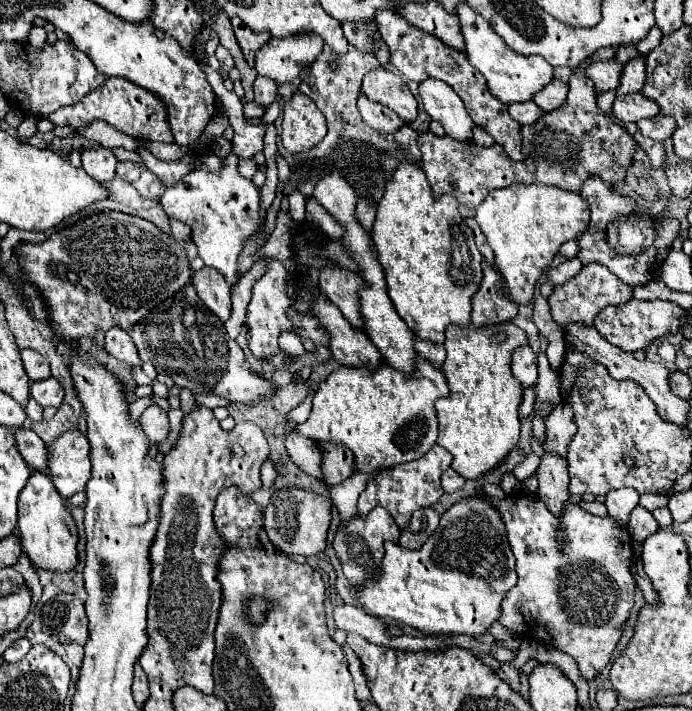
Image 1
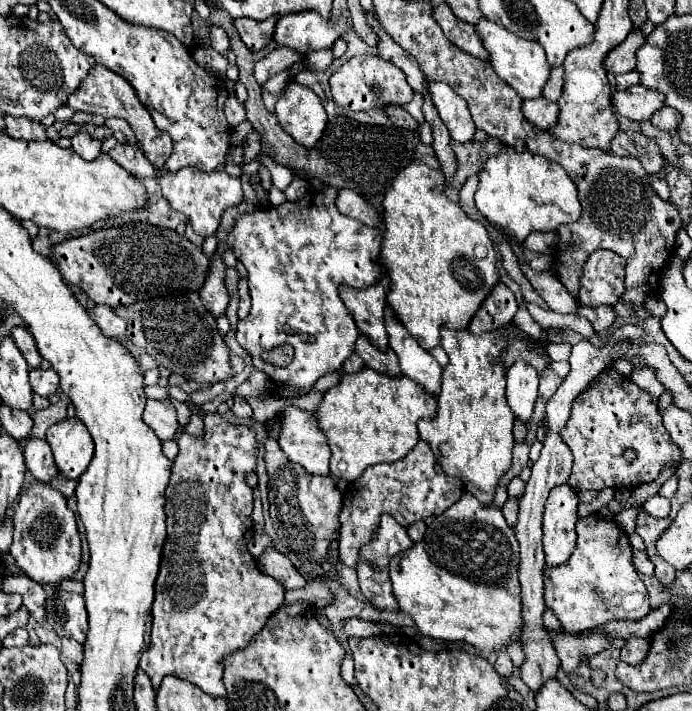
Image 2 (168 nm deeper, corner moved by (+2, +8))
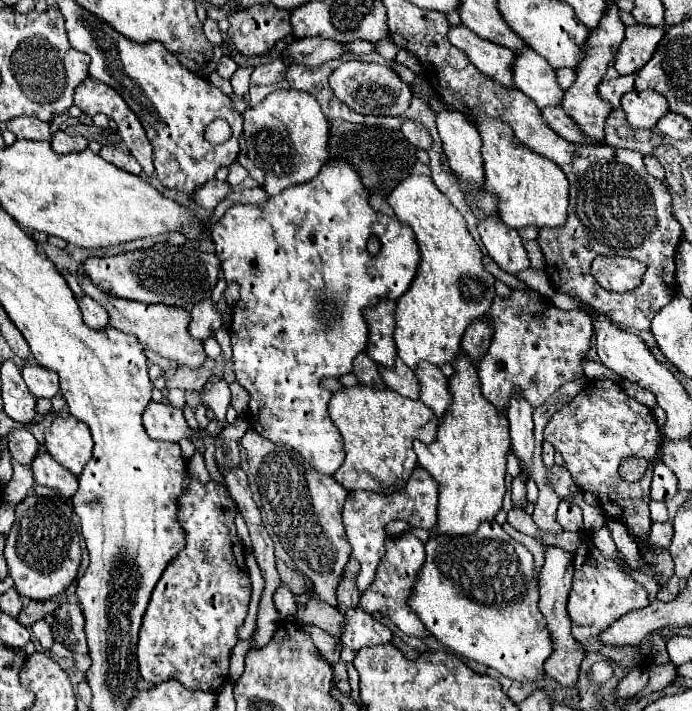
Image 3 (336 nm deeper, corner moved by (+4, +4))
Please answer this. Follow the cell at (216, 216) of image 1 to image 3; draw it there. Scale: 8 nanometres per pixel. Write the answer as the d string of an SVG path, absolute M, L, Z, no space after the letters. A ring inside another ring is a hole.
M213 178L213 180L209 180L205 186L201 186L193 196L191 196L191 200L197 204L197 206L201 206L201 208L205 208L205 210L213 210L223 198L227 198L229 194L233 192L233 188L231 188L231 184L225 180L225 182L221 182L221 180L217 180L217 178Z

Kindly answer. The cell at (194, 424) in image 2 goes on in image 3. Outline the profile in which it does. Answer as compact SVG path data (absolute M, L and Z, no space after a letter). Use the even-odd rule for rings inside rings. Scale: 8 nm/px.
M195 450L193 458L189 460L189 472L199 480L199 482L207 482L209 480L209 472L205 468L205 460L203 460L203 454L199 450Z

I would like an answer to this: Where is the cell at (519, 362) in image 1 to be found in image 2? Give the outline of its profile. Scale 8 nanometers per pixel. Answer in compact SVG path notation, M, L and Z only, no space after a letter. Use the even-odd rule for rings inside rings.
M517 360L507 370L507 402L523 424L529 422L533 414L533 404L537 400L537 386L539 378L537 372L523 360Z

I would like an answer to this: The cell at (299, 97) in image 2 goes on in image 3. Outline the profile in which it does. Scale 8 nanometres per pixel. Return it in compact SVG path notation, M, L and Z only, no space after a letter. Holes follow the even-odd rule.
M277 90L269 94L259 106L247 108L243 112L243 120L243 136L249 150L247 156L255 162L257 168L265 172L263 190L267 190L267 194L271 196L283 192L289 186L313 180L329 158L329 122L325 120L315 96L311 96L309 92Z

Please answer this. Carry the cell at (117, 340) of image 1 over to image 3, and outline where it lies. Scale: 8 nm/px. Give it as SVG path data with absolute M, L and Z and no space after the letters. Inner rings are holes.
M83 296L83 298L79 300L79 308L81 308L83 320L85 320L85 324L87 324L89 328L93 328L93 330L103 330L103 328L109 326L109 316L107 316L107 312L105 312L93 298Z

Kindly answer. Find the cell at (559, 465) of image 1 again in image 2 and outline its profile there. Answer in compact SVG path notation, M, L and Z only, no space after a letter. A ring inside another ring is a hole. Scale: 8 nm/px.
M569 484L555 486L545 502L543 516L543 548L547 568L565 564L575 548L575 524L579 498Z

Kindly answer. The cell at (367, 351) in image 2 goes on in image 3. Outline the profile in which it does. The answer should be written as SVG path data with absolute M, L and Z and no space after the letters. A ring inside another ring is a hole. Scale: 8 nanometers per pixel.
M401 358L395 360L395 366L393 366L393 368L387 370L385 366L379 366L379 370L381 370L383 382L385 382L391 390L399 392L401 396L413 398L413 400L419 398L419 396L417 396L417 378L415 378L413 370L411 370Z

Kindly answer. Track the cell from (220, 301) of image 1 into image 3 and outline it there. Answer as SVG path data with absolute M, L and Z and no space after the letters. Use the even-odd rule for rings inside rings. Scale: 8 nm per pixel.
M207 298L207 300L201 300L199 304L193 306L189 332L193 338L207 340L219 328L227 328L229 322L231 322L231 308L225 312L219 312L215 302L211 298Z

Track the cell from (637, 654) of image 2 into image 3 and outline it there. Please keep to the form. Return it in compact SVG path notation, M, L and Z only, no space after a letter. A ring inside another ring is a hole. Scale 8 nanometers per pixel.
M581 532L579 534L579 548L575 550L573 556L575 562L575 574L573 574L573 588L569 592L569 600L567 600L567 610L571 616L571 624L573 624L573 638L579 640L589 652L601 652L617 662L625 662L623 666L637 666L643 660L635 660L637 658L637 648L599 648L597 642L597 634L613 624L615 620L619 620L623 614L631 612L631 610L641 610L649 604L647 600L647 590L637 584L615 560L605 558L599 548L593 544L593 536L589 532Z

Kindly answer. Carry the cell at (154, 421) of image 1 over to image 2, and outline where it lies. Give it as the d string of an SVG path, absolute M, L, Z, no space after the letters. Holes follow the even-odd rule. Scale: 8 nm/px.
M147 400L145 412L143 412L143 422L149 424L149 428L157 434L161 440L171 440L175 438L179 424L177 424L177 412L169 400Z

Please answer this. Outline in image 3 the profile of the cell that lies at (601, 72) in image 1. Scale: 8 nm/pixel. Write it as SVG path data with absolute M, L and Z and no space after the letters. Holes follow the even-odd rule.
M629 26L625 30L625 40L621 42L621 48L615 56L615 70L619 74L635 74L643 64L649 62L649 58L653 56L661 36L665 34L665 28L657 26Z

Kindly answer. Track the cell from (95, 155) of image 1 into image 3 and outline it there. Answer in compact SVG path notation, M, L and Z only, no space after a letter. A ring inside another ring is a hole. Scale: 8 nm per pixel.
M55 132L53 134L53 140L51 140L51 146L55 148L55 152L59 154L69 154L69 152L81 152L87 148L87 140L83 136L69 136L65 132Z

